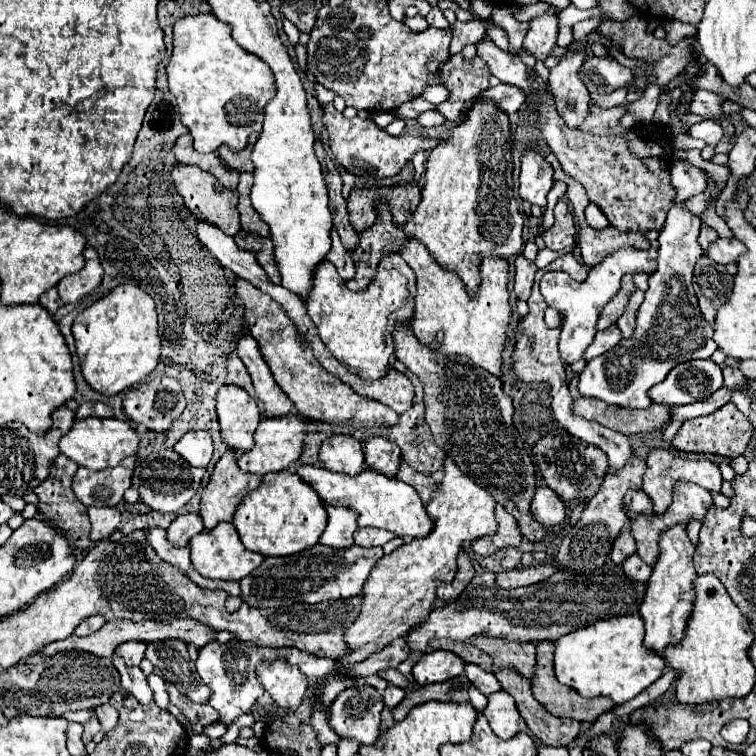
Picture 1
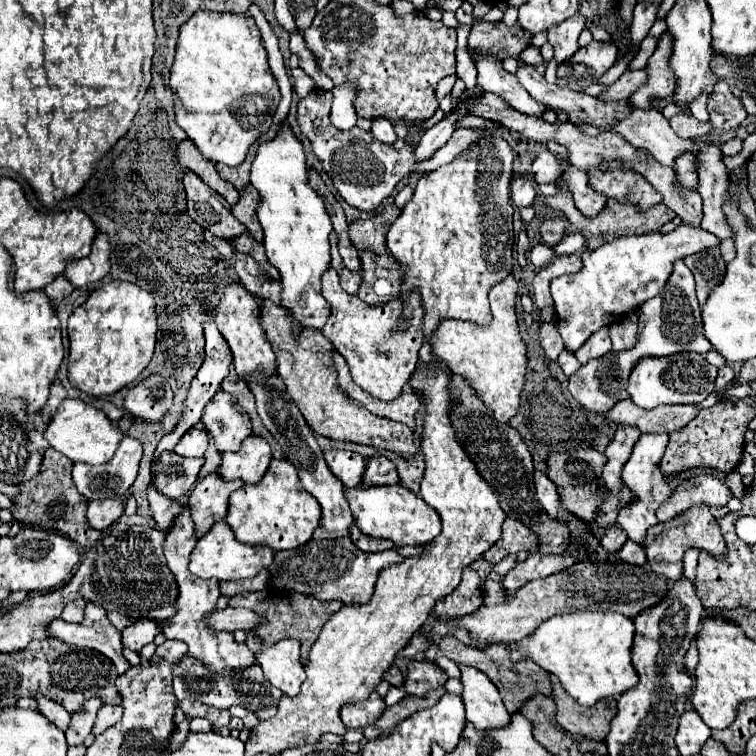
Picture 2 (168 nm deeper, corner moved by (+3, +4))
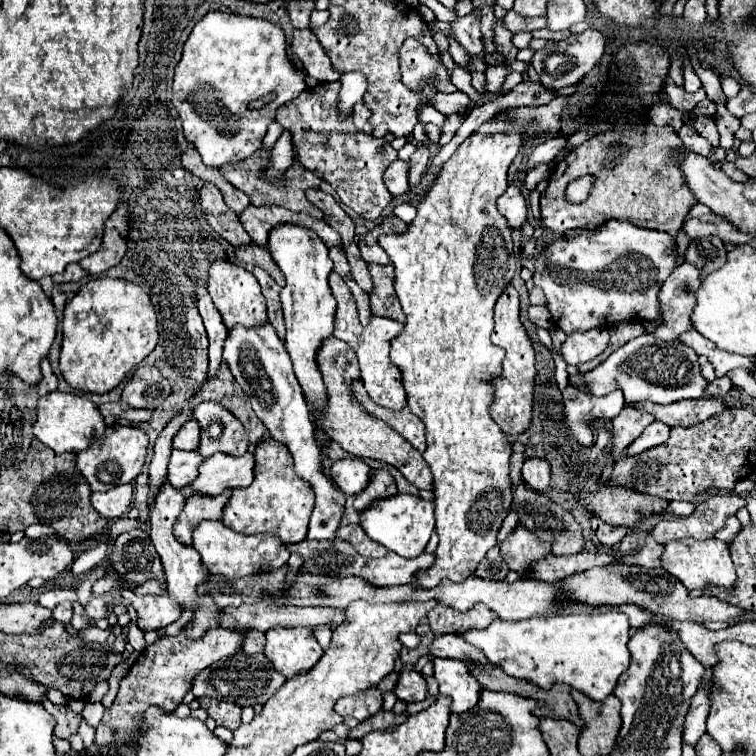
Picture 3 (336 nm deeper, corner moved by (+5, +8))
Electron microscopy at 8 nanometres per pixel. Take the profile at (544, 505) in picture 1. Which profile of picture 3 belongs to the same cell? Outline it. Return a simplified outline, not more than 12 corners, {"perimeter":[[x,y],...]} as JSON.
{"perimeter":[[526,459],[522,479],[544,491],[550,483],[546,459]]}

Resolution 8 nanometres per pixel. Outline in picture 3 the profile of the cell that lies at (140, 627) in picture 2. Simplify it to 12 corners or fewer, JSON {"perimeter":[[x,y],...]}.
{"perimeter":[[122,591],[138,613],[138,625],[164,629],[182,615],[168,595]]}

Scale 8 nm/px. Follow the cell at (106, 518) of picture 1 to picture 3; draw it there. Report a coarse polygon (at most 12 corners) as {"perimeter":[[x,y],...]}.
{"perimeter":[[132,485],[92,493],[92,507],[120,519],[132,505]]}

